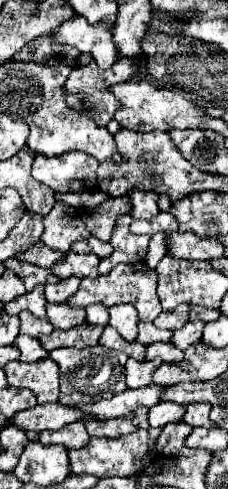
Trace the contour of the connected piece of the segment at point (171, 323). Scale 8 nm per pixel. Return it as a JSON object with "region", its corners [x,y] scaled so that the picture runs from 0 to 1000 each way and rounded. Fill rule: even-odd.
{"region":[[[785,624],[785,628],[759,632],[759,636],[715,636],[671,661],[680,661],[680,669],[697,669],[697,673],[768,677],[768,673],[803,669],[820,656],[829,656],[829,624]]]}

